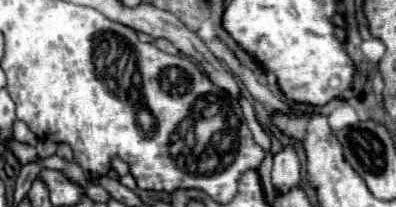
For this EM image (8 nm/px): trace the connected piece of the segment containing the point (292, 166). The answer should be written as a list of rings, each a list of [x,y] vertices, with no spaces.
[[[287,145],[279,153],[275,153],[273,161],[273,185],[277,191],[287,191],[301,181],[301,161],[297,151]]]

